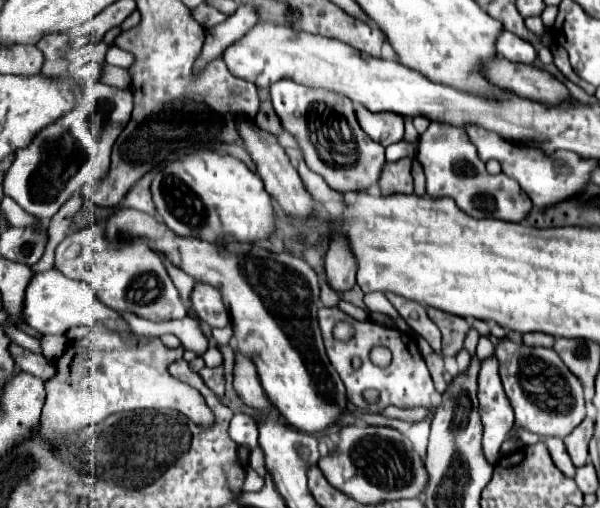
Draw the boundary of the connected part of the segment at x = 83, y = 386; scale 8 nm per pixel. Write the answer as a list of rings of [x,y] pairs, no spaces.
[[[95,324],[87,338],[73,342],[73,346],[65,350],[65,354],[57,360],[57,374],[45,382],[47,402],[41,416],[41,436],[45,440],[59,440],[67,434],[81,432],[87,424],[97,424],[115,412],[137,408],[177,410],[191,422],[197,422],[197,426],[211,428],[215,418],[203,396],[167,372],[167,366],[182,358],[183,351],[182,346],[163,346],[159,338],[141,346],[129,346],[117,332]]]

